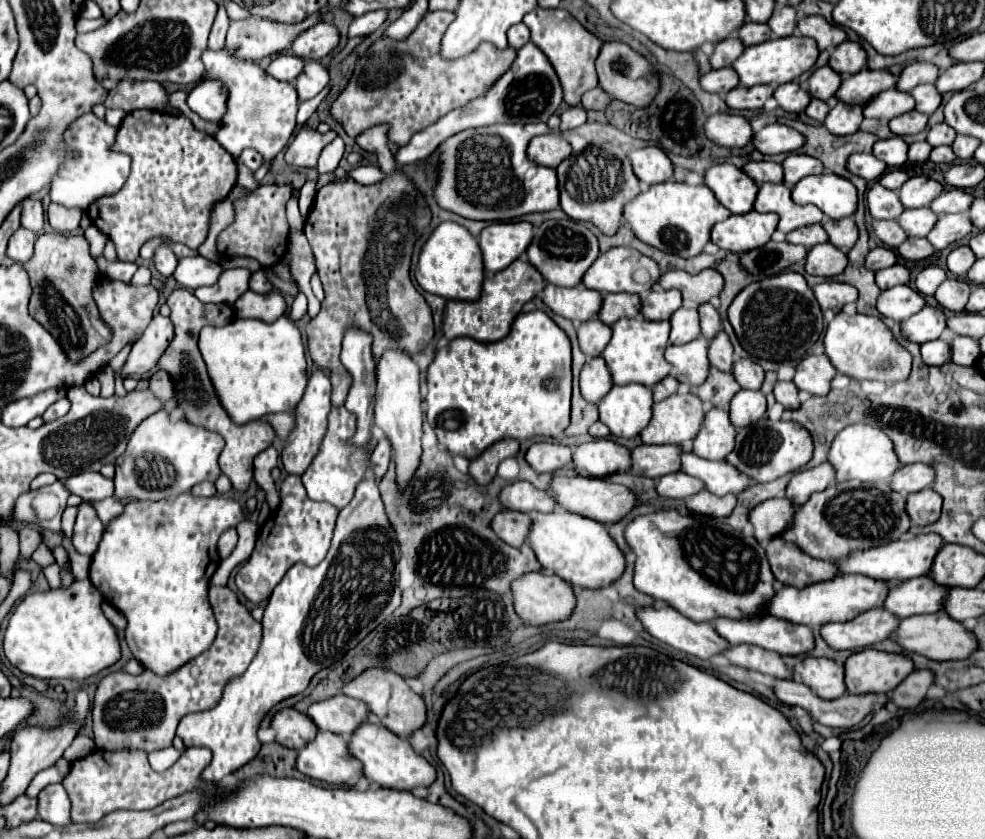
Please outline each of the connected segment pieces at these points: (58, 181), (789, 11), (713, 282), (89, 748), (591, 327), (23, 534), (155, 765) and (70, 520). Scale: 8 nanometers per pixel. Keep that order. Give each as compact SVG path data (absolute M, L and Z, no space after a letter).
M92 112L80 116L74 124L66 128L64 144L70 152L74 152L74 156L66 158L60 164L56 176L50 182L52 202L68 206L68 208L86 210L100 196L116 194L124 186L130 174L130 156L112 150L114 136L116 136L116 128L108 126L104 120L96 118Z
M776 8L772 18L768 20L768 26L772 28L774 36L778 38L784 38L784 36L792 36L794 30L796 30L796 8Z
M670 270L662 274L658 286L664 290L680 290L686 302L694 302L696 306L710 302L710 298L718 296L724 288L724 278L718 270L702 270L700 274L688 274L682 270Z
M78 734L78 736L74 738L74 742L70 744L70 748L64 752L64 758L66 758L68 762L74 762L74 760L78 760L78 758L88 756L88 752L94 752L94 750L96 750L94 740Z
M598 318L594 320L588 320L584 324L578 326L578 342L580 342L580 348L582 352L588 356L588 358L596 358L604 352L608 340L612 336L612 330L610 326L606 326L604 322L600 322Z
M22 528L20 530L20 558L30 558L32 552L42 544L42 532L36 528Z
M166 748L166 750L158 750L158 752L150 752L148 754L148 762L152 766L152 770L156 772L164 772L166 768L170 768L182 752L178 752L176 748Z
M68 506L62 514L62 530L66 532L68 538L72 536L72 526L74 526L74 520L76 520L76 512L78 512L76 506Z

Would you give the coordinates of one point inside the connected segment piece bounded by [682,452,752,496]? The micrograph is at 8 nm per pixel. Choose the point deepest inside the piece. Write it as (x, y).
(720, 478)

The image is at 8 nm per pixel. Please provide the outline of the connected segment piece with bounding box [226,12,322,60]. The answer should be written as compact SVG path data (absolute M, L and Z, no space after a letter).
M320 12L308 16L308 20L302 20L300 24L280 24L274 20L264 20L264 18L256 20L256 16L248 16L244 20L230 22L230 30L226 36L226 48L234 50L234 56L238 60L262 60L266 56L278 56L292 46L294 36L300 36L304 30L316 26L320 20L322 20Z

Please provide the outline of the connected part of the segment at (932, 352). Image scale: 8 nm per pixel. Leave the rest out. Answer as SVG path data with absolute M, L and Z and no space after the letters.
M940 338L934 342L922 344L922 358L928 366L942 366L942 364L952 360L950 344L946 340L940 340Z

